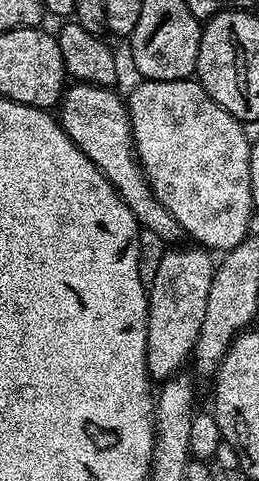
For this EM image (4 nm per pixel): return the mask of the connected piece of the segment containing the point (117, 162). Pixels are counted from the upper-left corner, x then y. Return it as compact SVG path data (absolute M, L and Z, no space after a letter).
M71 83L63 91L60 101L60 109L62 108L60 123L62 128L68 134L68 138L72 138L72 142L76 147L106 175L110 185L118 191L118 197L126 203L128 210L132 210L132 214L138 219L139 225L145 231L147 228L152 235L159 236L166 243L166 246L181 245L184 240L184 233L180 222L176 222L176 218L172 218L172 214L168 214L164 202L160 202L160 198L156 198L156 194L150 185L150 179L147 178L142 163L138 160L138 153L134 150L134 131L130 128L130 113L127 101L123 97L121 100L114 91L113 87L101 88L95 84Z

